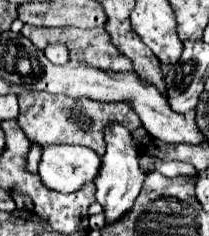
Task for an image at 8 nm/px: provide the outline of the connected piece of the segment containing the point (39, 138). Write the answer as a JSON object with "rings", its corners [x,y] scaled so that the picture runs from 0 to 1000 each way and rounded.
{"rings":[[[115,390],[86,407],[96,492],[86,525],[105,559],[163,610],[373,610],[440,627],[469,661],[507,644],[498,542],[536,525],[536,508],[603,525],[622,559],[679,534],[670,500],[641,483],[641,458],[612,432],[459,432],[431,415],[335,415],[220,390]]]}

